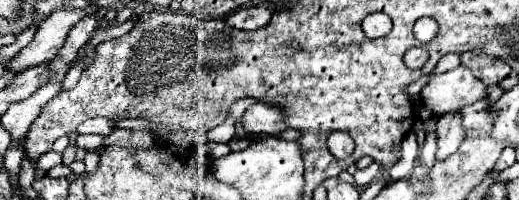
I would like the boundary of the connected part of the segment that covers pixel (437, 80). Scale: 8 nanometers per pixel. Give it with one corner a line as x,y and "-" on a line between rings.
456,67
442,75
430,77
430,81
420,91
420,101
434,117
450,111
458,111
464,105
484,99
486,87
466,69

